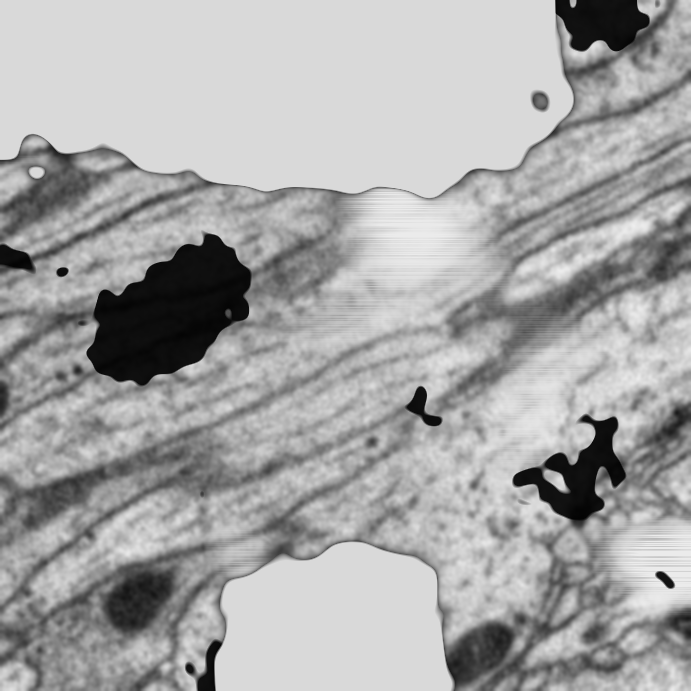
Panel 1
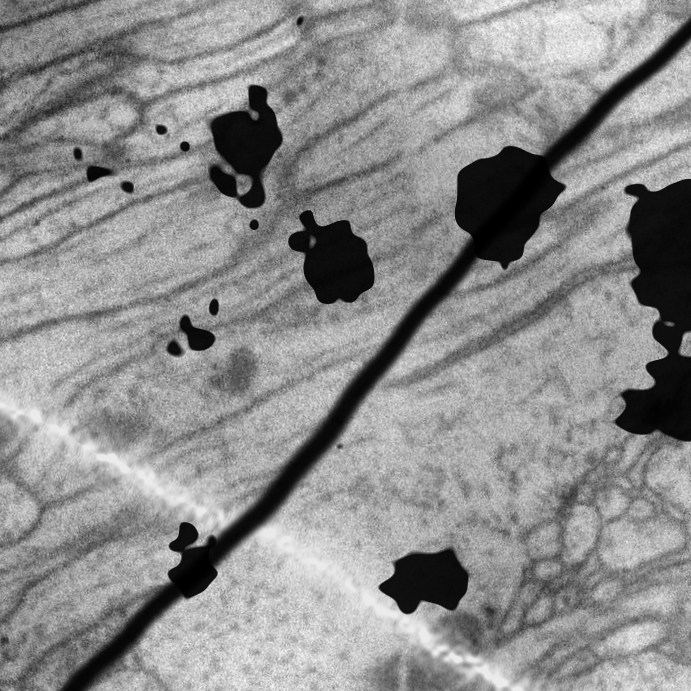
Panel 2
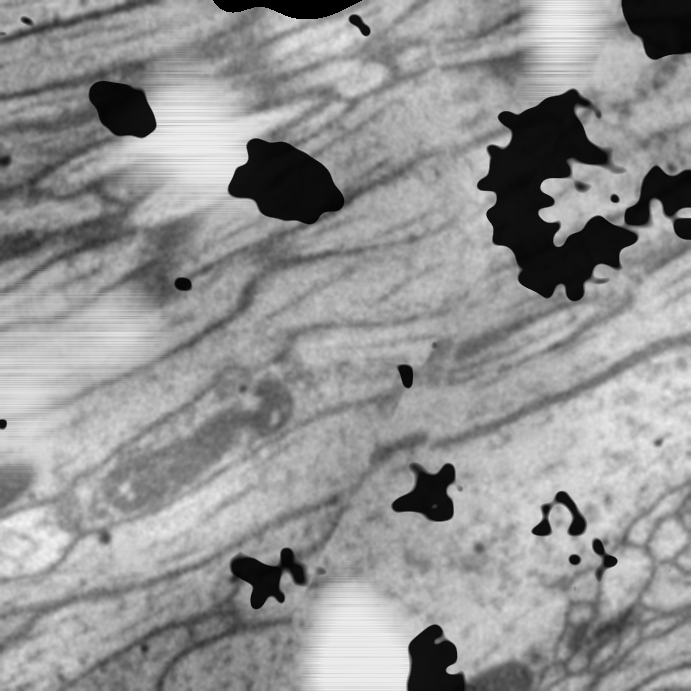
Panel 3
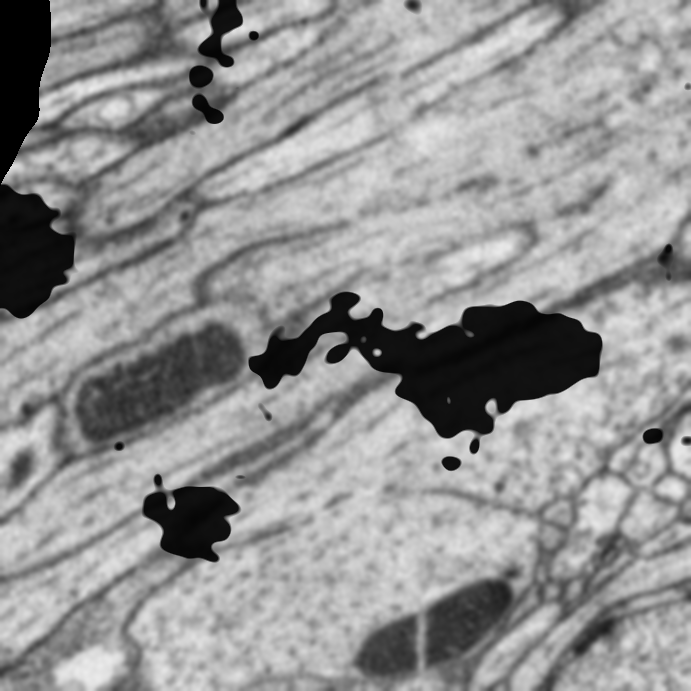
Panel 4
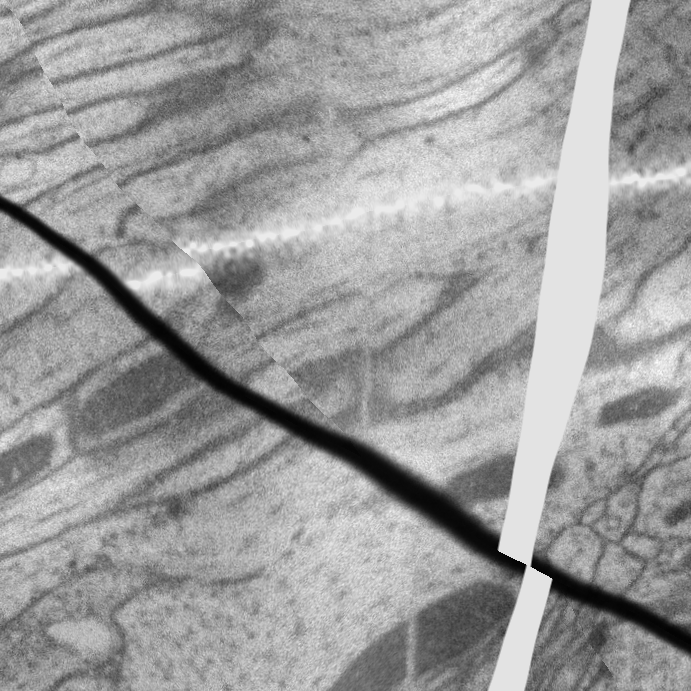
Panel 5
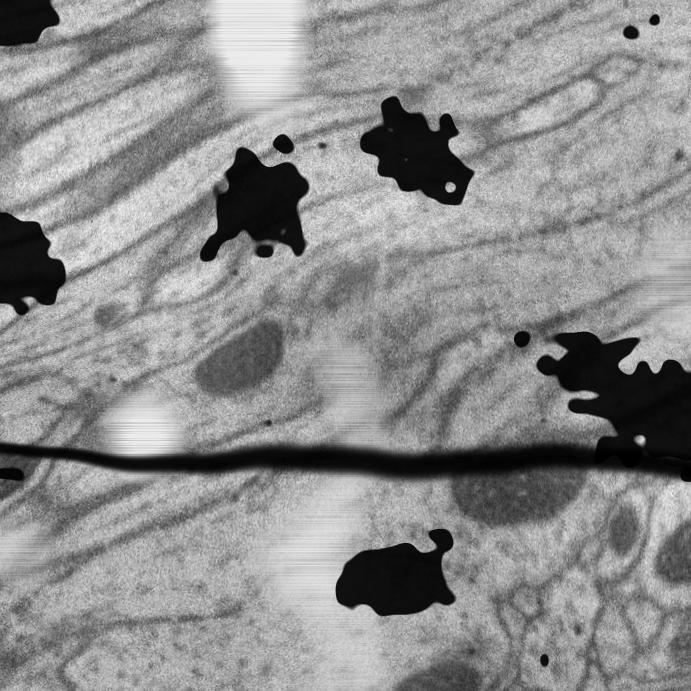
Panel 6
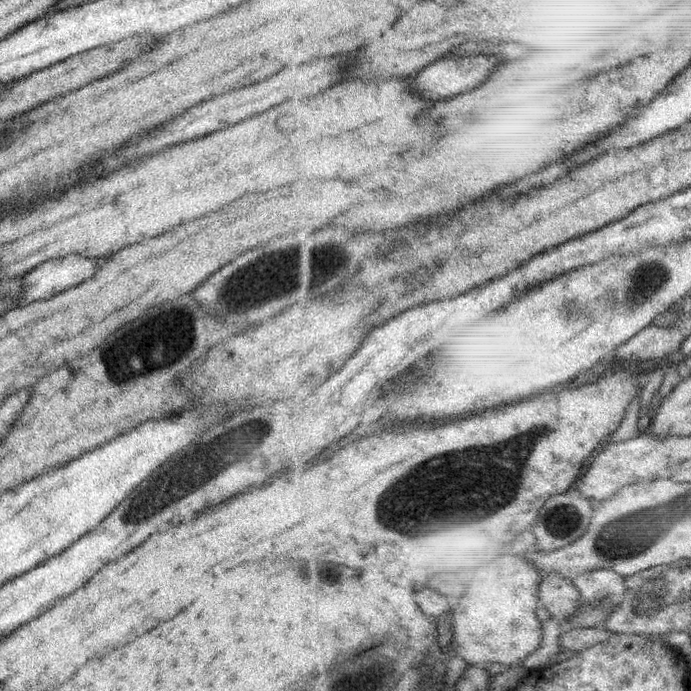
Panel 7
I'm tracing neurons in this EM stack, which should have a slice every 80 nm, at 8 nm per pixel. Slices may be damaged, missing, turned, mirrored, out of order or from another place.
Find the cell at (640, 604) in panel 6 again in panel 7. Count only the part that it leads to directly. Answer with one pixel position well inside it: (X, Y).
(603, 589)

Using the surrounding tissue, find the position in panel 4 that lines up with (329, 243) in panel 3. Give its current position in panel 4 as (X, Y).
(283, 166)

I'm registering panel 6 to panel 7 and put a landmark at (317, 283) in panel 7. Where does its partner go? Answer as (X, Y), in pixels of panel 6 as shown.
(393, 286)

